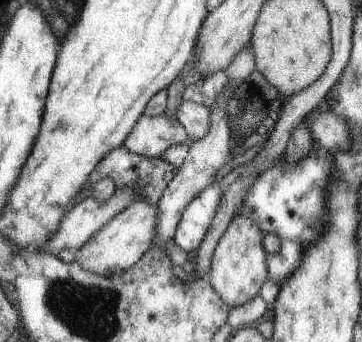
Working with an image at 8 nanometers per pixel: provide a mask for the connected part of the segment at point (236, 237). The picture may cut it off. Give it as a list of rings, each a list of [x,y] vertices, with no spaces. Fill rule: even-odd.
[[[235,214],[228,222],[226,230],[217,240],[210,257],[210,271],[207,279],[229,309],[249,301],[266,281],[265,260],[261,249],[261,230],[246,215]]]

